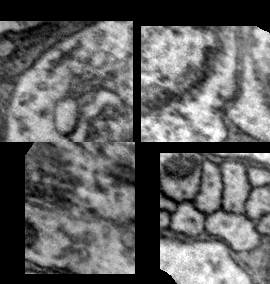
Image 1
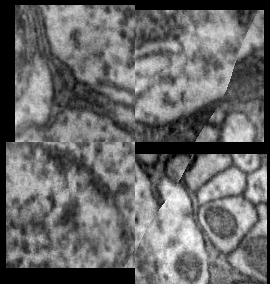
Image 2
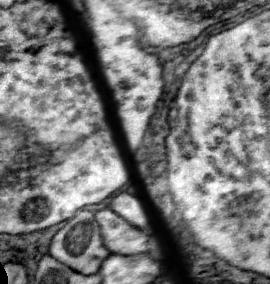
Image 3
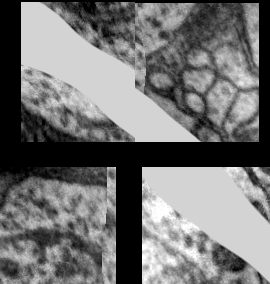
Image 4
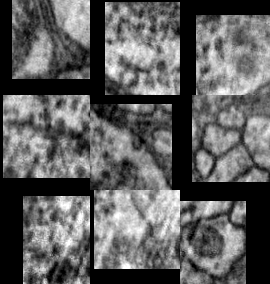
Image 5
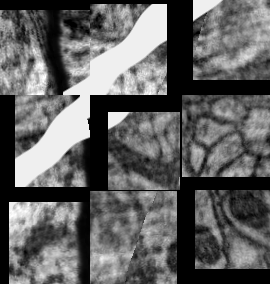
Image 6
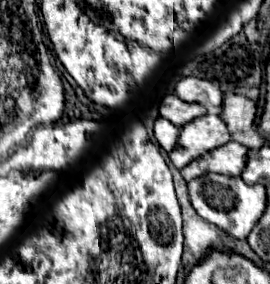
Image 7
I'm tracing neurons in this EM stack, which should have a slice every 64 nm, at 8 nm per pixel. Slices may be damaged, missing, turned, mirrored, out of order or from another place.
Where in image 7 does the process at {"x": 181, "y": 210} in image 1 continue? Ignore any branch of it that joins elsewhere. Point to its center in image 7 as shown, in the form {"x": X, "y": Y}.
{"x": 268, "y": 166}

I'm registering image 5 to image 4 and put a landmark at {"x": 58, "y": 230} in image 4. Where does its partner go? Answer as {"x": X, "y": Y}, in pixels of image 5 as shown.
{"x": 80, "y": 136}

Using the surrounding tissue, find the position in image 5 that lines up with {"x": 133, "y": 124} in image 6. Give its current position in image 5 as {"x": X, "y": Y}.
{"x": 137, "y": 73}

